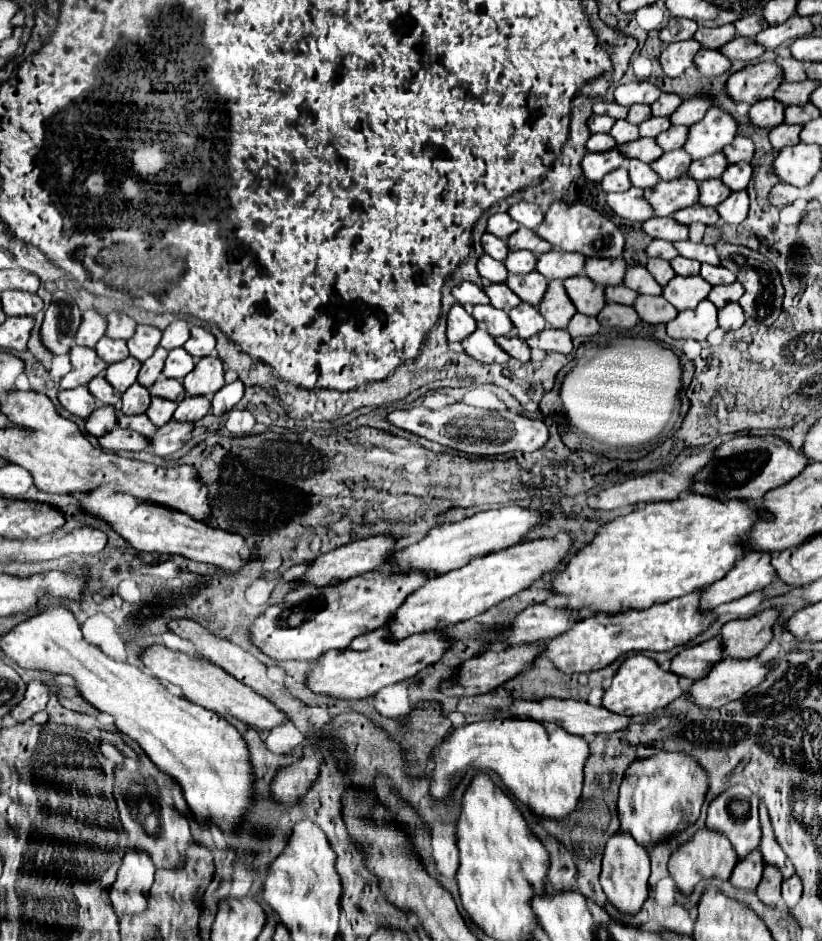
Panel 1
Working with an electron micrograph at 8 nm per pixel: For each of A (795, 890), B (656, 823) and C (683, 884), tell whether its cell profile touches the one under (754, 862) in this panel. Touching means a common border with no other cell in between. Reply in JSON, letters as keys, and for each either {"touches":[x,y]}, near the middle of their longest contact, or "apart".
{"A":"apart","B":"apart","C":{"touches":[733,870]}}

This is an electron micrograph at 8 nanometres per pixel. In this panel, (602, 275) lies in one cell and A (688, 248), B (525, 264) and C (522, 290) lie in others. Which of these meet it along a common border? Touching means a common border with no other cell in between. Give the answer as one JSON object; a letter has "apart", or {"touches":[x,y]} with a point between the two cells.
{"A":"apart","B":"apart","C":"apart"}

